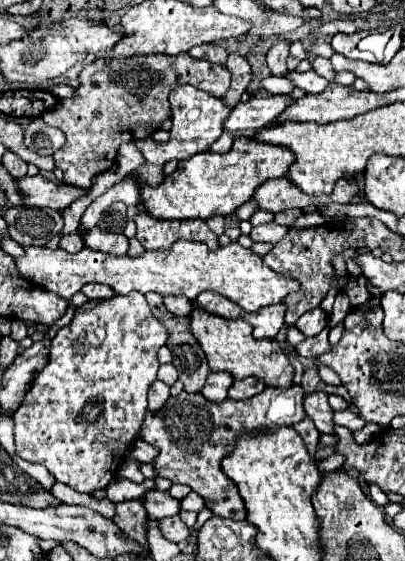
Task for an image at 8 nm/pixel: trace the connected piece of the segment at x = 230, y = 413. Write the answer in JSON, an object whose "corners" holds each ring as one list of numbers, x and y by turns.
{"corners":[[267,387,263,393,251,399,225,399,223,403,211,403,201,393,183,391,177,397,169,397,165,407,157,415,147,413,139,435,143,441,161,449,159,459,155,459,153,463,159,477,167,477,173,483,189,485,205,499,205,505,217,517,235,521,245,519,245,505,241,501,239,489,221,471,221,459,233,451,233,445,237,437,241,437,241,433,247,433,247,429,255,431,265,427,265,413,269,409,273,393,279,395,283,393,283,389]]}

